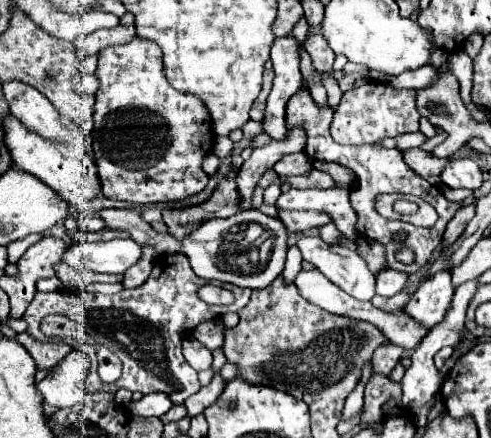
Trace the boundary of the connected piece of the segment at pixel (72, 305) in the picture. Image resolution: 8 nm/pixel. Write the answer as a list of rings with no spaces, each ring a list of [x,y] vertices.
[[[159,255],[153,263],[153,271],[147,279],[145,285],[137,287],[137,289],[123,289],[121,293],[117,295],[99,295],[99,293],[89,293],[89,291],[67,291],[67,289],[59,289],[59,291],[51,291],[51,293],[43,293],[43,291],[37,291],[31,305],[27,307],[23,319],[27,321],[29,329],[27,333],[35,339],[39,339],[39,323],[43,317],[47,315],[65,315],[73,321],[79,321],[87,327],[87,333],[101,345],[109,347],[121,361],[123,361],[123,373],[121,377],[113,383],[113,385],[107,385],[107,387],[91,387],[91,391],[111,391],[115,393],[117,389],[125,387],[125,389],[131,389],[131,391],[139,391],[139,393],[165,393],[173,405],[183,405],[187,397],[191,397],[193,393],[197,393],[201,389],[201,383],[197,379],[197,371],[191,369],[187,365],[187,361],[183,359],[181,355],[181,337],[185,337],[187,333],[191,333],[199,323],[203,321],[209,321],[211,317],[221,317],[225,315],[227,311],[239,311],[247,305],[249,297],[251,297],[251,289],[243,289],[243,287],[237,287],[237,285],[223,285],[219,283],[221,287],[227,287],[233,295],[235,295],[235,301],[231,305],[207,305],[205,301],[201,301],[197,297],[197,289],[201,285],[207,284],[217,285],[218,281],[205,281],[199,279],[187,257],[181,257],[181,255]]]

